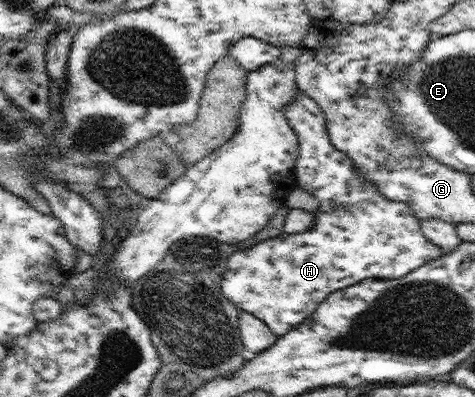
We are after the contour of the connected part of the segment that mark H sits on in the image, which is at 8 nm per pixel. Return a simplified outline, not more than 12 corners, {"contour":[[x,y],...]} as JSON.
{"contour":[[297,91],[313,228],[235,251],[221,278],[277,337],[333,291],[444,254]]}

